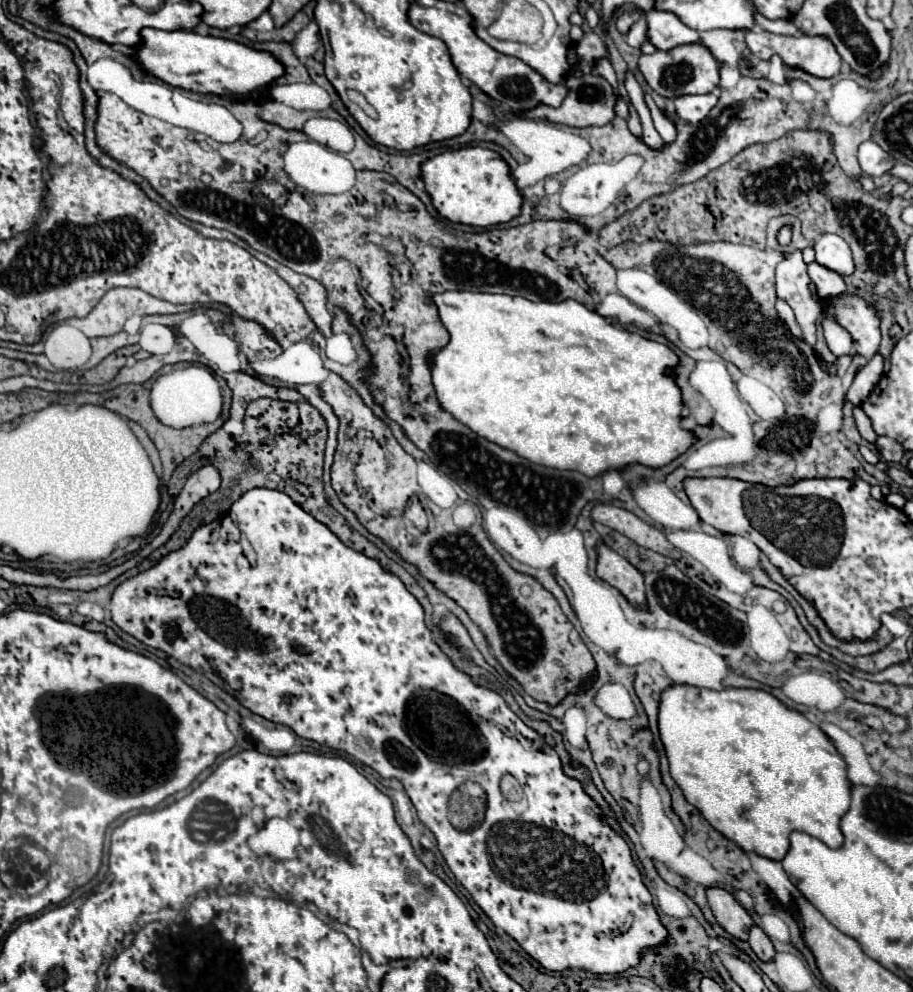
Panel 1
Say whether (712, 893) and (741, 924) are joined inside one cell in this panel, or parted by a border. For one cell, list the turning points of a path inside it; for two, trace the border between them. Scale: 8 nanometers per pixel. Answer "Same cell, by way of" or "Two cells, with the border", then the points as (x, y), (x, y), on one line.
Same cell, by way of (725, 911)

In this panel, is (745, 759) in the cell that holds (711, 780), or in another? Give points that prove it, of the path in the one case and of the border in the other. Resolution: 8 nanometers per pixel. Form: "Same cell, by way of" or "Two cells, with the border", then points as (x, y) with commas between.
Same cell, by way of (722, 759)

